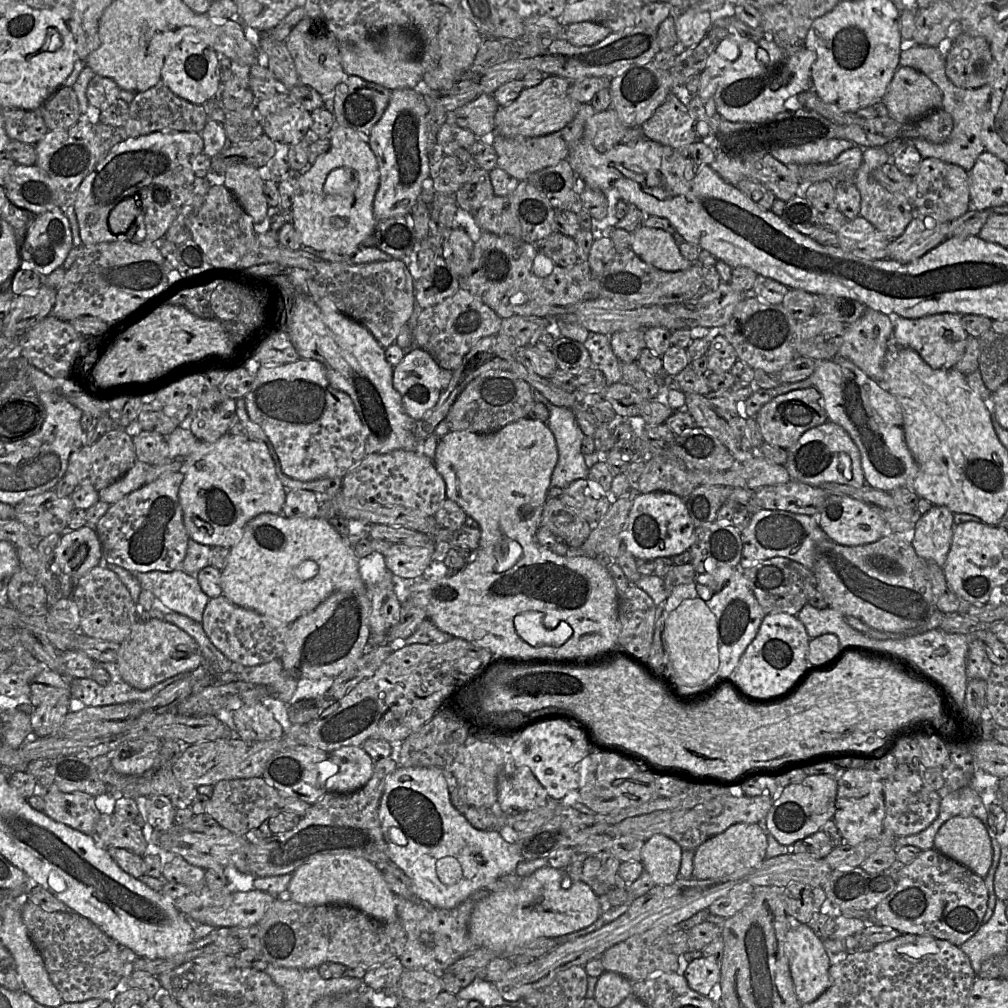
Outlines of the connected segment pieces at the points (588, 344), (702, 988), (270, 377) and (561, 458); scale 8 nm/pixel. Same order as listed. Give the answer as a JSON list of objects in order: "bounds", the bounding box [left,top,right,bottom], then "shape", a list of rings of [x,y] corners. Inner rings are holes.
[{"bounds":[583,332,622,385],"shape":[[[589,332],[583,345],[590,354],[592,366],[605,376],[607,385],[622,381],[621,362],[614,355],[610,335]]]},{"bounds":[684,957,720,997],"shape":[[[705,957],[692,960],[684,973],[689,987],[695,992],[711,997],[715,984],[720,982],[720,965]]]},{"bounds":[243,359,366,479],"shape":[[[298,359],[292,363],[260,366],[250,391],[243,399],[249,418],[263,429],[279,458],[283,473],[292,479],[342,479],[366,455],[365,428],[351,398],[332,387],[323,365],[317,360]]]},{"bounds":[533,389,589,489],"shape":[[[533,389],[536,401],[543,403],[549,410],[546,422],[557,443],[558,461],[551,477],[551,486],[565,489],[572,482],[587,479],[589,468],[581,452],[585,437],[570,408],[552,404],[539,391]]]}]

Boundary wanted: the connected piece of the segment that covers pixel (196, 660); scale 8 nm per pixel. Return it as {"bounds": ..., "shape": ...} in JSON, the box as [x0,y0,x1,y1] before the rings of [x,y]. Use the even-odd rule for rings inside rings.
{"bounds":[116,619,203,690],"shape":[[[139,619],[128,637],[120,643],[116,664],[122,679],[127,684],[133,688],[145,690],[180,673],[199,672],[203,669],[203,657],[195,640],[175,625],[159,619]]]}

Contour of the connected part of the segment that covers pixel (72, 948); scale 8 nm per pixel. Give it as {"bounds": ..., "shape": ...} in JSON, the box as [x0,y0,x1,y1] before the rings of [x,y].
{"bounds":[22,899,128,1002],"shape":[[[24,899],[22,920],[30,940],[41,955],[45,969],[63,1002],[83,1002],[99,998],[124,979],[128,967],[125,949],[88,919],[72,911],[47,912]]]}

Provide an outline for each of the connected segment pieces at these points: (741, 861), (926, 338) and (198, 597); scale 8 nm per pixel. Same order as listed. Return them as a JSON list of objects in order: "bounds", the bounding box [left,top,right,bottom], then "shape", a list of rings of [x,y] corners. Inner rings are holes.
[{"bounds":[693,823,767,879],"shape":[[[737,823],[724,832],[710,837],[694,853],[693,878],[742,879],[766,859],[767,834],[763,823]]]},{"bounds":[893,312,967,369],"shape":[[[942,312],[929,314],[919,318],[894,318],[893,342],[899,347],[915,350],[933,369],[950,369],[964,354],[967,334],[959,313]]]},{"bounds":[133,569,210,623],"shape":[[[178,569],[171,572],[133,573],[142,589],[151,591],[165,607],[201,623],[210,598],[199,586],[196,576]]]}]

